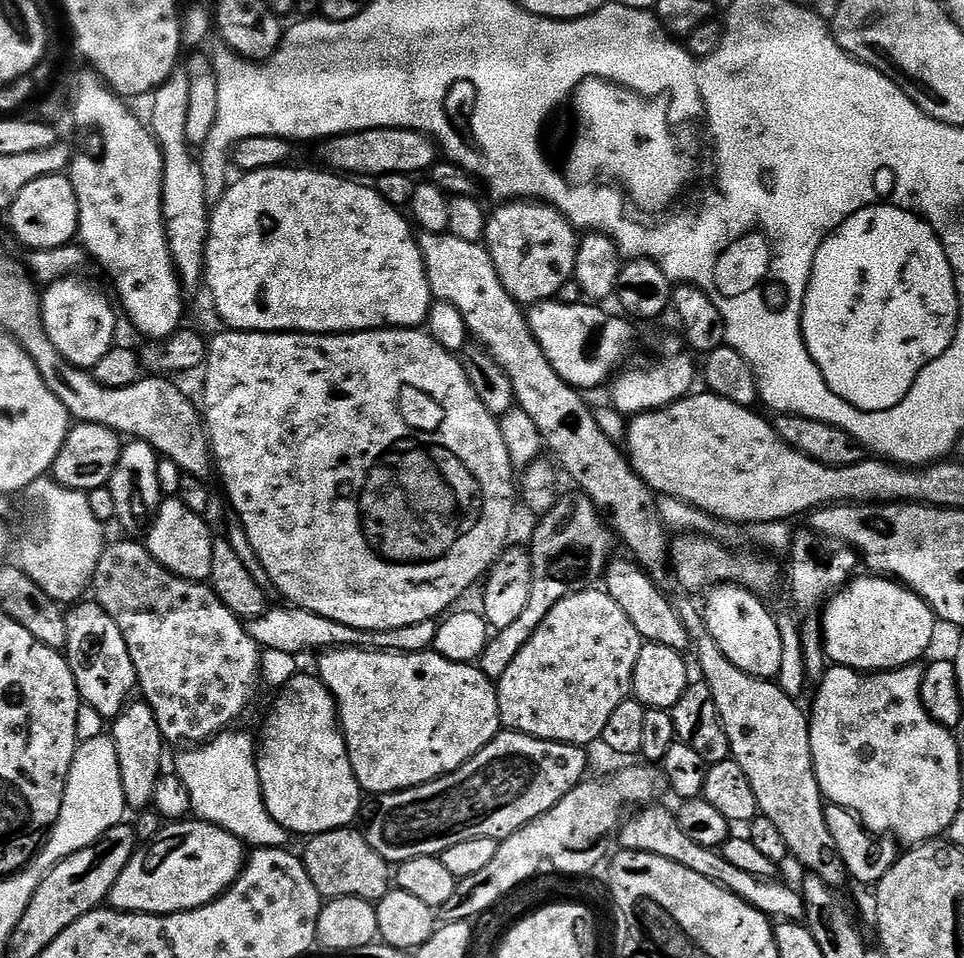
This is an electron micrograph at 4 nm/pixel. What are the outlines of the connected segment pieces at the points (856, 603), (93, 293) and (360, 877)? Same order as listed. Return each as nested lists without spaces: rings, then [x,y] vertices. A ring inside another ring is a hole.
[[[860,574],[849,580],[823,605],[824,655],[833,665],[854,668],[857,672],[883,672],[889,668],[901,668],[904,664],[915,664],[921,659],[920,655],[932,644],[932,631],[936,624],[936,613],[917,592],[911,592],[892,578],[879,574]]]
[[[75,275],[47,285],[43,289],[40,309],[44,319],[46,334],[50,334],[50,342],[58,346],[58,354],[66,358],[75,368],[95,369],[102,358],[117,343],[116,312],[112,304],[92,284],[84,280],[76,280]]]
[[[349,826],[311,837],[302,851],[306,874],[310,874],[310,882],[314,882],[321,897],[337,900],[349,896],[375,902],[390,891],[390,865],[366,842],[363,831],[354,829]]]

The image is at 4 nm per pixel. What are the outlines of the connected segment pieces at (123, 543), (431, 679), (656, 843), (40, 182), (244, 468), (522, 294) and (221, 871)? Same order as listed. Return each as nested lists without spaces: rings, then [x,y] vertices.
[[[121,538],[116,543],[109,543],[105,547],[102,558],[98,558],[98,570],[94,570],[91,591],[94,593],[95,603],[99,604],[110,618],[114,618],[114,626],[122,630],[122,638],[126,638],[126,650],[130,650],[130,662],[134,662],[136,671],[136,683],[138,685],[139,695],[145,704],[154,710],[154,718],[158,722],[158,730],[164,736],[169,745],[184,744],[180,746],[199,746],[214,736],[220,735],[221,732],[229,731],[232,724],[248,708],[248,703],[252,700],[252,691],[255,690],[256,684],[260,680],[260,645],[250,638],[245,621],[239,616],[235,616],[231,610],[224,605],[222,598],[207,583],[197,582],[194,580],[184,580],[181,576],[175,576],[170,570],[157,562],[157,560],[148,553],[147,547],[143,543],[137,542],[132,538]]]
[[[334,648],[325,651],[321,656],[324,657],[320,660],[318,675],[320,681],[332,691],[334,707],[340,722],[340,731],[344,733],[344,741],[348,747],[348,757],[352,763],[356,780],[365,793],[387,794],[401,792],[407,788],[417,788],[420,784],[429,784],[439,776],[445,776],[461,768],[467,760],[474,758],[474,754],[482,751],[502,731],[496,684],[490,678],[486,678],[475,663],[459,664],[453,660],[442,658],[435,650],[426,652],[367,652],[361,648]]]
[[[664,806],[641,807],[639,811],[632,814],[637,816],[629,815],[623,821],[618,840],[624,843],[621,845],[627,851],[649,852],[670,862],[678,862],[678,866],[686,866],[686,870],[694,870],[694,874],[702,874],[702,878],[710,878],[710,882],[742,898],[750,906],[757,908],[763,916],[775,918],[780,922],[804,920],[804,898],[797,889],[795,892],[790,885],[783,884],[780,878],[761,878],[754,874],[746,874],[746,870],[738,870],[738,866],[730,866],[730,862],[726,862],[723,851],[698,846],[698,842],[686,838],[686,834],[682,834],[682,826],[678,826],[676,821],[676,812],[672,810],[667,812],[660,807]]]
[[[64,174],[34,178],[34,182],[22,186],[18,198],[14,198],[12,205],[6,209],[6,216],[12,223],[13,234],[32,252],[54,250],[71,244],[80,231],[78,198],[71,179]]]
[[[374,328],[374,329],[372,329],[372,331],[370,331],[370,332],[341,332],[341,333],[339,333],[339,334],[313,334],[313,333],[311,333],[311,332],[237,332],[237,331],[235,331],[235,330],[223,330],[223,331],[224,331],[224,332],[220,332],[220,333],[218,333],[218,334],[217,334],[217,336],[216,336],[216,337],[214,337],[214,338],[213,338],[213,337],[211,337],[211,339],[209,339],[209,340],[208,340],[208,358],[207,358],[207,361],[206,361],[206,367],[205,367],[205,368],[204,368],[204,369],[203,369],[203,372],[202,372],[202,375],[204,375],[204,404],[203,404],[203,403],[202,403],[202,415],[203,415],[203,422],[204,422],[204,424],[205,424],[205,425],[206,425],[206,431],[207,431],[207,437],[208,437],[208,443],[209,443],[209,444],[210,444],[210,445],[211,445],[211,455],[212,455],[212,456],[213,456],[213,457],[214,457],[214,464],[215,464],[215,467],[216,467],[216,468],[217,468],[217,466],[218,466],[218,467],[220,467],[220,480],[221,480],[221,482],[222,482],[222,483],[224,483],[224,492],[225,492],[225,494],[226,494],[226,495],[228,495],[228,500],[229,500],[229,502],[230,502],[230,503],[232,503],[232,508],[233,508],[233,510],[234,510],[234,511],[236,511],[236,512],[233,512],[233,513],[234,513],[234,516],[235,516],[235,519],[237,519],[237,520],[240,520],[240,521],[241,521],[241,522],[242,522],[242,526],[243,526],[243,527],[244,527],[244,529],[245,529],[245,530],[246,530],[246,538],[250,538],[250,546],[254,546],[254,554],[258,554],[258,558],[262,558],[262,566],[266,566],[266,574],[270,574],[270,578],[271,578],[271,579],[272,579],[272,581],[273,581],[273,582],[274,582],[274,586],[275,586],[275,587],[276,587],[276,592],[277,592],[277,593],[279,593],[279,595],[281,595],[281,594],[282,594],[282,595],[284,595],[284,596],[285,596],[285,598],[286,598],[286,599],[288,599],[288,600],[289,600],[289,601],[288,601],[288,600],[285,600],[285,601],[287,601],[287,603],[288,603],[288,604],[289,604],[289,605],[291,605],[291,607],[294,607],[294,608],[301,608],[301,609],[302,609],[302,610],[306,610],[306,611],[307,611],[307,612],[313,612],[313,613],[314,613],[314,614],[322,614],[322,618],[331,618],[331,619],[332,619],[332,621],[333,621],[333,622],[342,622],[342,626],[354,626],[354,627],[355,627],[355,628],[357,628],[357,629],[358,629],[358,630],[398,630],[398,629],[399,629],[399,628],[401,628],[401,627],[402,627],[402,626],[414,626],[414,625],[415,625],[415,624],[417,624],[417,623],[418,623],[418,622],[426,622],[426,621],[427,621],[427,620],[436,620],[436,619],[437,619],[437,618],[440,618],[440,617],[443,617],[443,616],[444,616],[444,615],[445,615],[445,613],[447,613],[447,612],[448,612],[448,611],[449,611],[449,609],[451,609],[451,608],[452,608],[452,607],[453,607],[453,605],[452,605],[452,606],[451,606],[451,604],[452,604],[452,603],[454,603],[454,602],[455,602],[455,600],[456,600],[456,599],[458,599],[458,598],[459,598],[459,596],[460,596],[460,595],[462,595],[462,594],[463,594],[463,592],[464,592],[464,591],[466,591],[466,590],[467,590],[467,588],[468,588],[468,587],[470,587],[470,586],[471,586],[471,584],[472,584],[472,583],[474,583],[474,582],[475,582],[475,580],[476,580],[476,579],[478,579],[478,580],[477,580],[477,581],[479,581],[479,580],[480,580],[480,579],[481,579],[481,578],[484,578],[484,577],[487,577],[487,574],[488,574],[488,570],[489,570],[489,568],[491,568],[491,566],[492,566],[492,563],[493,563],[493,562],[494,562],[494,561],[495,561],[495,560],[497,560],[497,559],[498,559],[498,557],[499,557],[499,556],[500,556],[500,554],[501,554],[501,552],[503,552],[503,551],[504,551],[504,549],[505,549],[505,547],[506,547],[506,545],[507,545],[507,544],[508,544],[508,543],[509,543],[509,540],[508,540],[508,531],[510,531],[510,530],[511,530],[511,528],[512,528],[512,475],[514,475],[514,469],[513,469],[513,466],[512,466],[512,463],[511,463],[511,462],[510,462],[510,456],[509,456],[509,455],[508,455],[508,454],[506,454],[506,444],[505,444],[505,443],[504,443],[504,442],[502,442],[502,430],[501,430],[501,429],[500,429],[500,422],[499,422],[499,419],[497,419],[497,417],[494,417],[494,416],[492,416],[492,415],[491,415],[491,414],[490,414],[490,412],[489,412],[489,411],[488,411],[488,410],[486,410],[486,408],[485,408],[485,407],[484,407],[484,406],[482,406],[482,402],[481,402],[481,401],[479,401],[479,399],[478,399],[478,394],[474,394],[474,386],[470,386],[470,381],[469,381],[469,380],[467,380],[467,379],[466,379],[466,370],[462,370],[462,366],[461,366],[461,365],[460,365],[460,362],[459,362],[459,359],[457,359],[457,357],[456,357],[456,356],[455,356],[455,355],[453,355],[453,353],[451,353],[451,352],[448,352],[448,351],[447,351],[447,350],[445,350],[445,349],[444,349],[444,348],[443,348],[443,347],[442,347],[442,346],[438,346],[438,342],[437,342],[437,341],[436,341],[436,340],[435,340],[435,339],[434,339],[434,337],[433,337],[433,336],[429,336],[429,335],[428,335],[428,333],[427,333],[427,331],[424,331],[424,330],[417,330],[417,329],[414,329],[414,328]]]
[[[518,200],[501,203],[497,208],[500,209],[488,216],[483,243],[498,270],[498,278],[502,278],[502,286],[506,286],[508,293],[521,306],[543,304],[546,300],[559,297],[561,295],[559,292],[570,284],[576,274],[577,229],[572,227],[557,208],[552,208],[543,202]]]
[[[199,818],[168,822],[157,836],[137,847],[126,870],[118,874],[107,903],[118,912],[146,912],[149,916],[189,912],[227,892],[245,863],[246,845],[234,834]]]

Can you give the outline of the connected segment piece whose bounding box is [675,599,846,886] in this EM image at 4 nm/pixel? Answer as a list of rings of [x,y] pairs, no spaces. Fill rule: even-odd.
[[[688,600],[675,601],[676,612],[680,615],[682,626],[686,626],[688,639],[691,647],[696,648],[696,664],[700,667],[703,683],[707,684],[712,701],[716,704],[716,709],[720,715],[720,721],[724,727],[724,733],[728,739],[728,751],[731,759],[735,760],[738,766],[750,778],[750,786],[754,786],[754,798],[759,815],[770,818],[782,834],[782,842],[786,842],[788,855],[794,861],[797,860],[805,869],[805,873],[822,878],[822,882],[833,886],[840,886],[846,880],[844,864],[840,860],[832,846],[830,832],[826,830],[824,810],[826,801],[820,794],[820,787],[814,774],[812,765],[812,755],[810,754],[810,734],[808,733],[808,716],[799,708],[797,701],[786,695],[781,690],[779,684],[772,680],[760,680],[757,676],[746,674],[738,670],[732,662],[726,659],[718,642],[710,634],[706,626],[701,609],[696,608]]]

